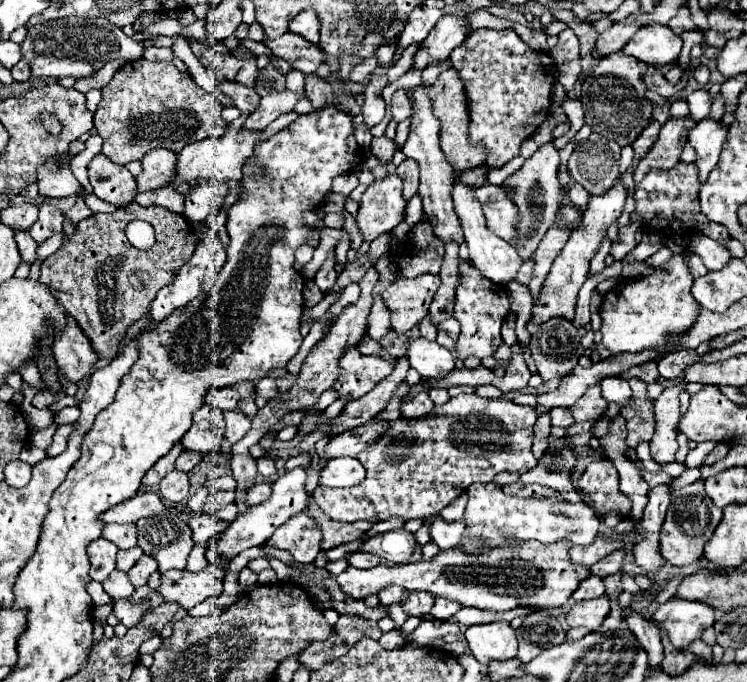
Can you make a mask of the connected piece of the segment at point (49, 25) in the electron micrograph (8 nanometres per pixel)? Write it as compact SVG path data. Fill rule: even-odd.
M61 18L49 20L43 24L35 24L25 42L21 44L23 58L29 60L33 76L51 76L51 78L89 78L97 70L101 70L107 62L115 58L125 58L127 62L139 60L143 56L143 44L131 40L117 28L107 22L107 18Z

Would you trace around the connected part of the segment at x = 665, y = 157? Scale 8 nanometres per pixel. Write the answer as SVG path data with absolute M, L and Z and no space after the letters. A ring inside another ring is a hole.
M671 118L669 122L665 122L653 150L639 162L635 170L635 184L639 184L651 170L673 168L681 156L683 136L687 136L693 126L695 126L693 118L685 118L685 120Z

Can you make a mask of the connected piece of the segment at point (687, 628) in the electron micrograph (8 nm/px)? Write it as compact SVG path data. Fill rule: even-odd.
M671 598L655 610L651 622L661 624L675 650L685 650L693 640L701 638L705 628L715 624L715 616L713 608L701 602Z

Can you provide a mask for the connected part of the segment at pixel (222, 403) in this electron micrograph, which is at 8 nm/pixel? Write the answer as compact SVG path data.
M239 382L239 384L233 384L233 386L223 386L223 388L211 388L207 392L207 398L205 402L217 406L219 410L235 410L237 408L237 402L243 398L243 396L249 396L251 394L251 384L249 382Z

